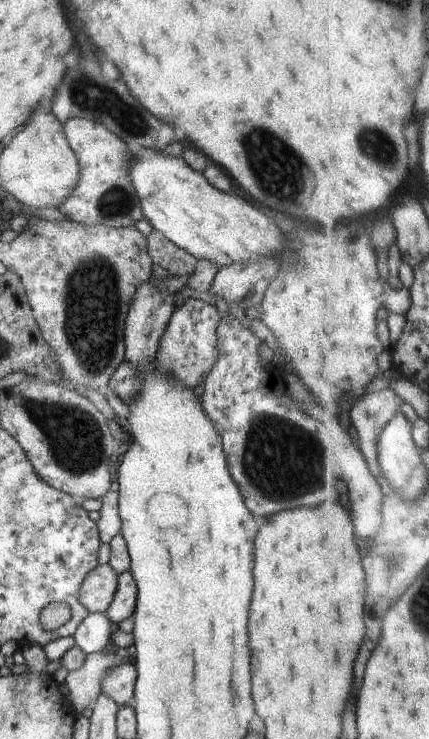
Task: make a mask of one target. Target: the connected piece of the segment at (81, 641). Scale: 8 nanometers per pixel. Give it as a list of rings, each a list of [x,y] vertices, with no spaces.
[[[90,613],[78,626],[74,638],[76,646],[87,654],[98,654],[99,652],[112,648],[112,634],[117,627],[106,618],[106,614]]]

